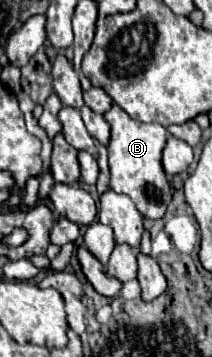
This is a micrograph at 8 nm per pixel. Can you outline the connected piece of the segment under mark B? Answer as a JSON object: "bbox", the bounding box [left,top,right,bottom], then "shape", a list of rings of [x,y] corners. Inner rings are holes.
{"bbox":[104,105,172,219],"shape":[[[114,105],[108,113],[104,113],[104,119],[110,123],[112,127],[112,137],[110,137],[110,145],[108,145],[108,163],[110,163],[110,189],[114,189],[116,193],[124,193],[128,195],[136,209],[148,217],[148,219],[162,219],[166,213],[166,207],[172,201],[172,191],[170,191],[170,181],[166,179],[164,167],[162,167],[162,151],[168,139],[168,131],[166,127],[162,127],[160,123],[142,123],[136,121],[132,117],[128,117],[128,113],[124,113],[124,109],[120,109],[118,105]]]}

